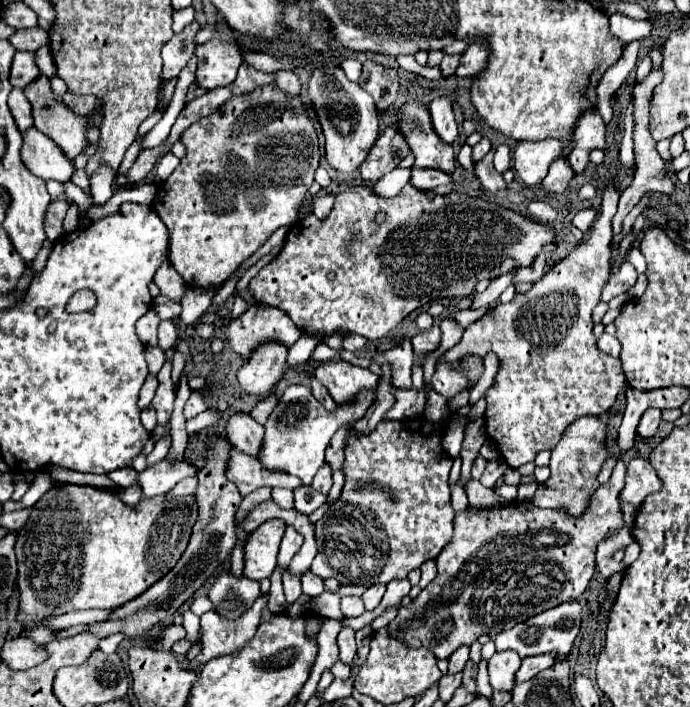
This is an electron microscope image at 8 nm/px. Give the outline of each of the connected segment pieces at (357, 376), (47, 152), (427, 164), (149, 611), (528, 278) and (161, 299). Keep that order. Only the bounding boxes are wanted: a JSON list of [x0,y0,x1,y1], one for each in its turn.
[[314,360,378,404],[22,128,74,182],[398,94,456,174],[88,438,242,638],[514,246,554,284],[154,296,182,320]]

